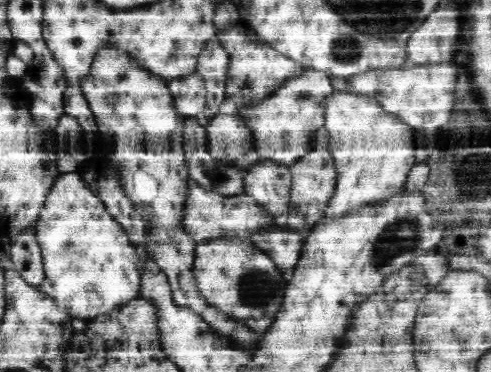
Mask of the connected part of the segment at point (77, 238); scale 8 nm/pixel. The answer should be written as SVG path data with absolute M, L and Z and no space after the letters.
M79 171L65 173L57 179L41 214L33 230L46 277L38 289L74 315L74 320L112 312L139 296L139 256L134 244Z

